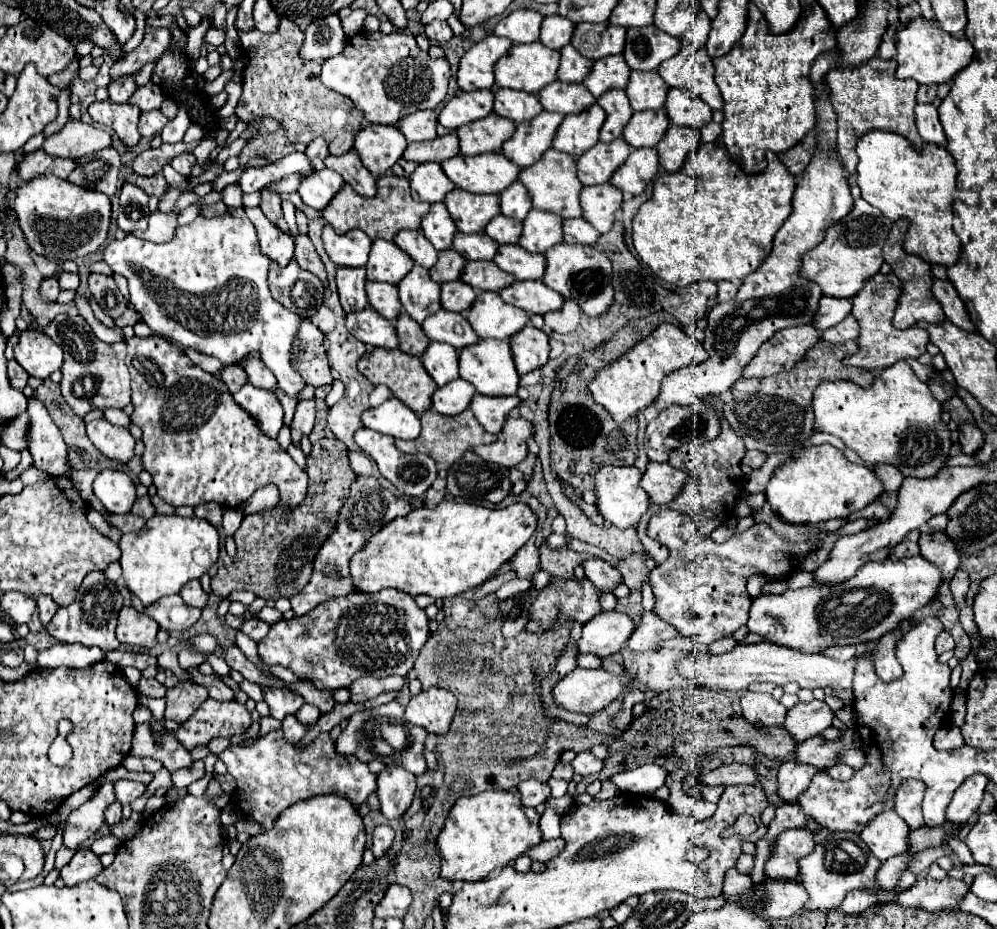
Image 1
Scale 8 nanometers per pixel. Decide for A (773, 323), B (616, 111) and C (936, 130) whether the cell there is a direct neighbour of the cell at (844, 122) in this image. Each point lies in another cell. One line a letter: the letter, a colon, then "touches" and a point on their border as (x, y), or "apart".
A: touches (836, 124)
B: apart
C: touches (916, 124)

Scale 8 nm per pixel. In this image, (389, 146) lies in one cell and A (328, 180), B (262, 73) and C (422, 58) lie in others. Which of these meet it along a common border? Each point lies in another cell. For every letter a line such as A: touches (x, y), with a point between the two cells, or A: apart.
A: apart
B: touches (353, 137)
C: touches (383, 124)

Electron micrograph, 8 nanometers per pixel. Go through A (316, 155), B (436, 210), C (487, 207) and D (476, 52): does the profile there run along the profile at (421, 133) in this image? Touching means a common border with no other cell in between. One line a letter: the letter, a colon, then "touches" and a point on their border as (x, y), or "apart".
A: apart
B: apart
C: apart
D: apart

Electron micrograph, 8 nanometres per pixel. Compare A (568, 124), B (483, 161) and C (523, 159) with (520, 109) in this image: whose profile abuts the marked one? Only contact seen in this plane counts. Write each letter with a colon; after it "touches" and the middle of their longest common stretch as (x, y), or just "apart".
A: apart
B: apart
C: touches (529, 119)

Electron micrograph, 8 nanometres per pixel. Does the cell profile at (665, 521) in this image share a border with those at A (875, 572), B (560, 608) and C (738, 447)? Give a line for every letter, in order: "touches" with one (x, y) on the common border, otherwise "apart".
A: touches (749, 607)
B: apart
C: touches (663, 543)

